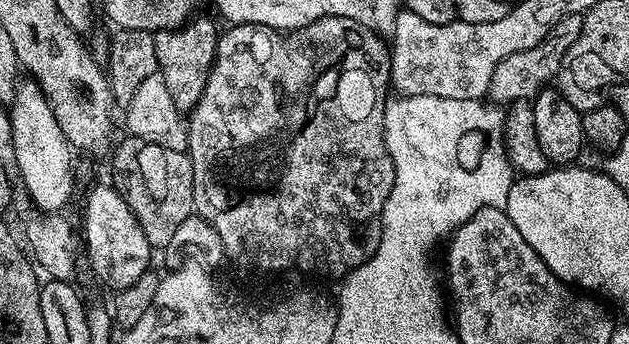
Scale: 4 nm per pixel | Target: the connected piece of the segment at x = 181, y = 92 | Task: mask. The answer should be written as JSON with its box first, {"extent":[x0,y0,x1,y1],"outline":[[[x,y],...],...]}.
{"extent":[155,16,221,112],"outline":[[[195,16],[173,30],[160,30],[155,34],[159,65],[157,73],[165,88],[169,88],[169,96],[173,96],[173,104],[177,104],[180,112],[189,112],[195,107],[197,100],[201,100],[205,80],[211,71],[221,33],[220,27],[215,27],[216,19],[212,18]]]}

